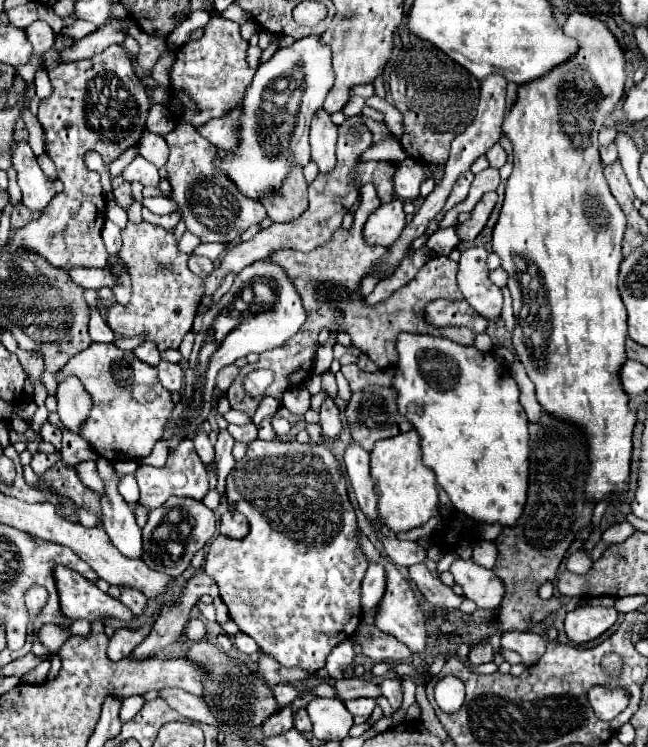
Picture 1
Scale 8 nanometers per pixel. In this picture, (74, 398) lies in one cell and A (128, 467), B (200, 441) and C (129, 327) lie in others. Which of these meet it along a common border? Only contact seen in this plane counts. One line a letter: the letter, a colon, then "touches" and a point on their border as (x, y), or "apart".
A: apart
B: apart
C: apart

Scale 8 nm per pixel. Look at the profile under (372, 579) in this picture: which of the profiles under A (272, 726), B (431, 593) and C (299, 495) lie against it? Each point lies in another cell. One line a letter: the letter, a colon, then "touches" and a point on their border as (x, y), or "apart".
A: apart
B: apart
C: touches (360, 588)

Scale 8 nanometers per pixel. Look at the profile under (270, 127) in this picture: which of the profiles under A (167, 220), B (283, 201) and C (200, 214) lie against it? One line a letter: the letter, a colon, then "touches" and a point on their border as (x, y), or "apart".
A: apart
B: touches (282, 182)
C: touches (232, 180)

